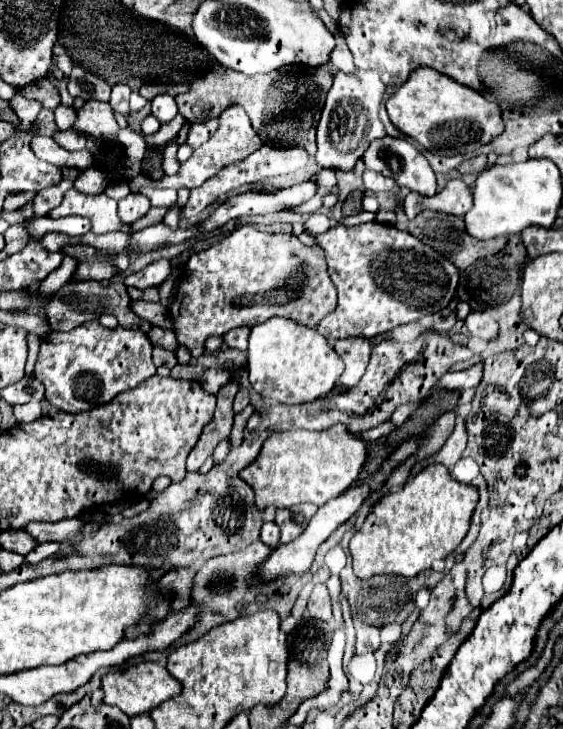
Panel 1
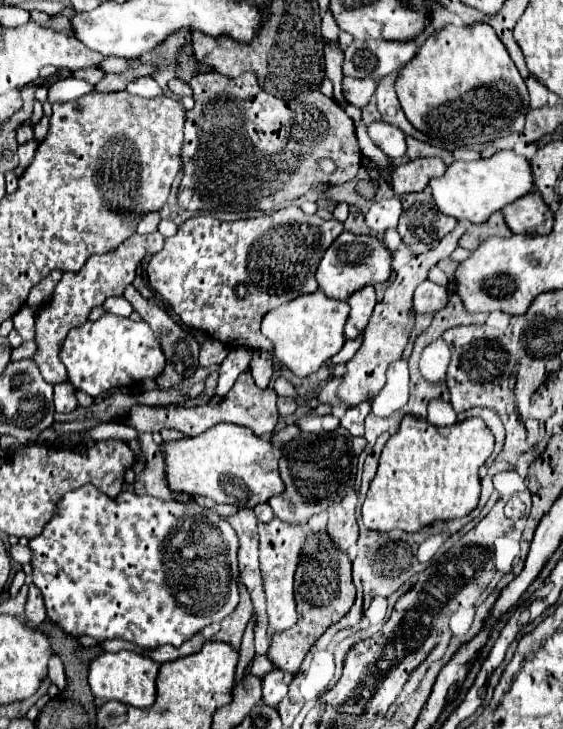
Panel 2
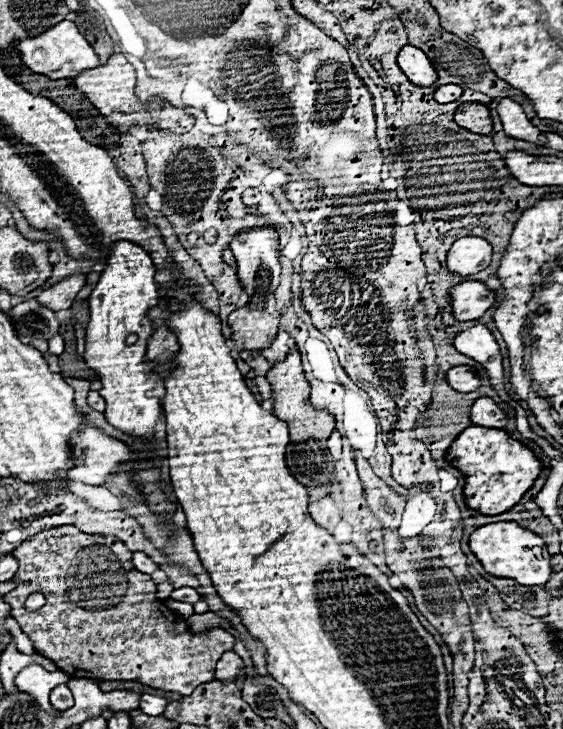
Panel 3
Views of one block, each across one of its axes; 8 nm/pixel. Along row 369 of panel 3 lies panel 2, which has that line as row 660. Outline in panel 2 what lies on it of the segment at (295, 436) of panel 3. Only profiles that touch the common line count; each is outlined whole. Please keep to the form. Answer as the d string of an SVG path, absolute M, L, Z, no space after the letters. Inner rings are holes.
M306 542L306 548L302 548L302 560L296 568L294 592L298 622L286 632L276 632L268 650L268 658L272 660L272 664L292 674L298 672L306 652L322 636L322 632L330 624L338 622L354 604L356 590L352 584L352 564L348 554L342 552L334 542Z

